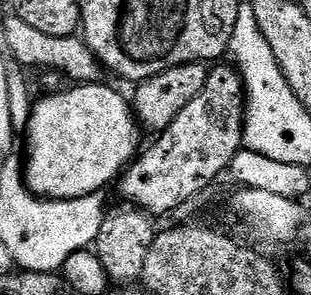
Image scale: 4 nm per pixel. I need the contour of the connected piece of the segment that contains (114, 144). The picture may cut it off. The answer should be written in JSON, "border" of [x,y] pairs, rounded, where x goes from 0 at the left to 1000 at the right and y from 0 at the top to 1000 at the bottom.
{"border":[[[322,275],[312,281],[228,288],[219,292],[219,308],[203,308],[193,315],[193,322],[151,322],[138,339],[129,342],[129,349],[122,339],[122,346],[103,359],[100,407],[93,410],[93,424],[87,427],[80,447],[80,468],[87,468],[87,525],[80,522],[80,603],[84,627],[103,658],[135,664],[145,675],[193,678],[260,671],[305,651],[328,651],[338,641],[331,634],[350,631],[354,620],[360,631],[360,624],[379,610],[383,597],[408,576],[408,556],[418,553],[424,539],[437,536],[441,502],[450,495],[450,434],[441,427],[441,407],[434,400],[434,380],[424,353],[412,346],[412,339],[405,349],[405,342],[395,339],[363,298],[341,295],[338,285],[341,278]]]}

